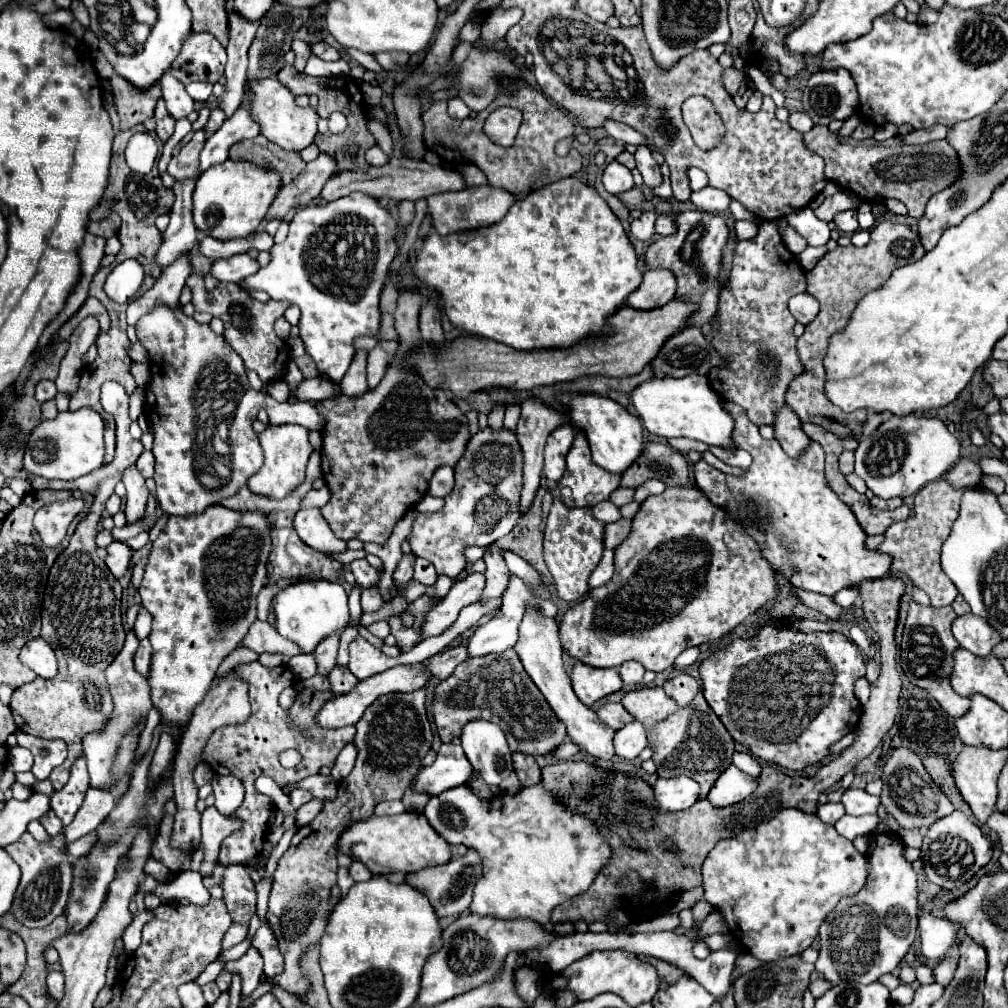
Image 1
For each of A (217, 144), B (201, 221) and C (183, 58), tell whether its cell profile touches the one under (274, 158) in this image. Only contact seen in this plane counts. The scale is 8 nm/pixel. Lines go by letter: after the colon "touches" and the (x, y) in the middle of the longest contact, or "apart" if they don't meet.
A: touches (240, 140)
B: touches (260, 167)
C: apart

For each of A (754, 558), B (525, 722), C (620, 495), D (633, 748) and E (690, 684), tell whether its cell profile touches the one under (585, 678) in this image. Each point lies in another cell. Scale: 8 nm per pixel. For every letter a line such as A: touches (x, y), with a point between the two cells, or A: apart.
A: touches (596, 667)
B: apart
C: apart
D: apart
E: apart

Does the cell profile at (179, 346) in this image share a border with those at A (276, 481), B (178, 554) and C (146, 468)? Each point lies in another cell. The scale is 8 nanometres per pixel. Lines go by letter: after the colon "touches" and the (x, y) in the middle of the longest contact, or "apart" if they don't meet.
A: touches (262, 460)
B: touches (194, 514)
C: touches (154, 462)

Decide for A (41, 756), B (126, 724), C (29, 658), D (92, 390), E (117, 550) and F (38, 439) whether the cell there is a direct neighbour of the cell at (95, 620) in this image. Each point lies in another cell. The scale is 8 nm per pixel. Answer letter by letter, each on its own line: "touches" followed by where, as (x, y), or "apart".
A: touches (48, 739)
B: touches (109, 692)
C: touches (55, 658)
D: touches (111, 413)
E: touches (110, 570)
F: touches (84, 474)

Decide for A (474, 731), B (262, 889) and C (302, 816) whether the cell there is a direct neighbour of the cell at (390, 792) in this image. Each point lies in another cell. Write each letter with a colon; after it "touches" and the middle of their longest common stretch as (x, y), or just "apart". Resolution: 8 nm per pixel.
A: apart
B: touches (268, 899)
C: touches (314, 818)

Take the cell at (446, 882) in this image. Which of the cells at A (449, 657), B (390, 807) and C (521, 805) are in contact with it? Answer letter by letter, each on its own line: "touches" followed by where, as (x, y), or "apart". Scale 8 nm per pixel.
A: apart
B: apart
C: touches (480, 874)

